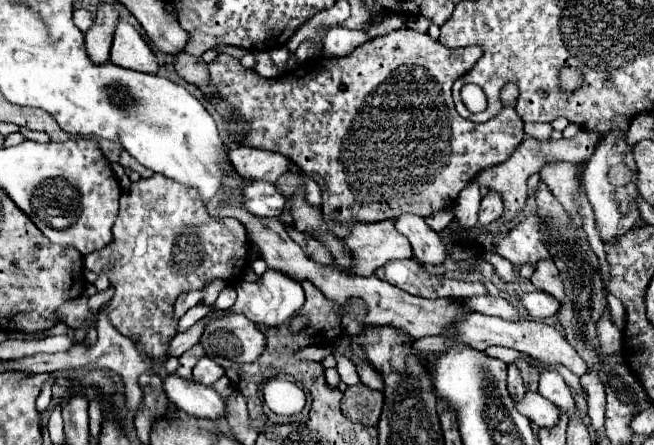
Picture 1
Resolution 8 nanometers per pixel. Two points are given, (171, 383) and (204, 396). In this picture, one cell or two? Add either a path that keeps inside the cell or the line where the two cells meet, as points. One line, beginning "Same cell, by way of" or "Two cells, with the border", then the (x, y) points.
Same cell, by way of (188, 396)

